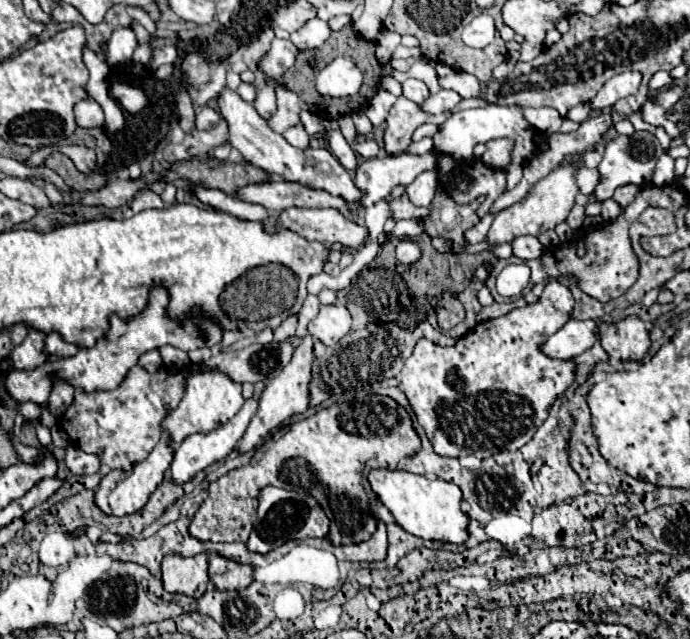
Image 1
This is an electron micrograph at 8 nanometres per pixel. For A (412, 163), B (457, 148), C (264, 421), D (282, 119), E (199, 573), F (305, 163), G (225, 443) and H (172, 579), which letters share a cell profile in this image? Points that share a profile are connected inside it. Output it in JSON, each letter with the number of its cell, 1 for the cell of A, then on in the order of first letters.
{"A":1,"B":2,"C":3,"D":4,"E":5,"F":6,"G":7,"H":5}

